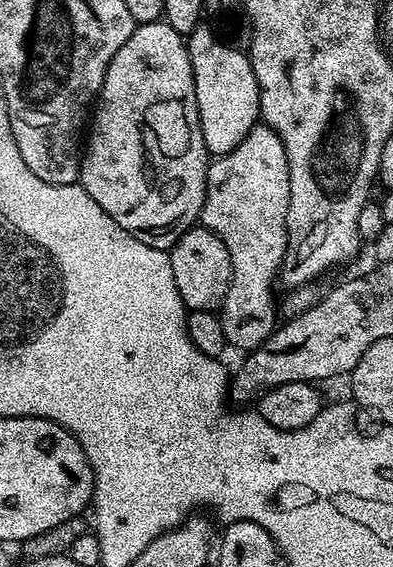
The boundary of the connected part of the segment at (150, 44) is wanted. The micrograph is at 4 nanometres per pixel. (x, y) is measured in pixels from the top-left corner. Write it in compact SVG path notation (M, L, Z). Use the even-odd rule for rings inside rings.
M165 20L140 22L129 36L129 40L125 40L125 44L121 44L121 48L117 48L117 56L113 56L113 60L105 72L105 80L102 88L99 89L97 105L93 110L93 121L90 123L89 133L85 138L85 149L81 154L79 182L85 188L85 192L89 192L89 196L93 196L93 200L97 200L97 204L101 204L104 211L109 212L109 216L113 216L113 220L117 220L117 224L121 224L121 228L125 228L125 232L137 236L137 240L141 240L141 244L149 244L149 248L170 251L171 247L177 244L180 236L200 221L207 191L208 165L209 155L205 148L205 140L201 136L201 124L197 112L193 64L187 51L184 35L178 34Z

